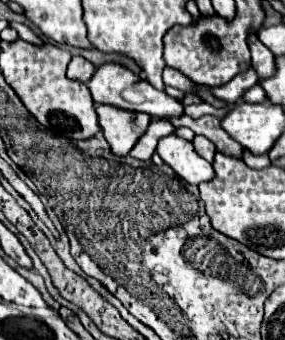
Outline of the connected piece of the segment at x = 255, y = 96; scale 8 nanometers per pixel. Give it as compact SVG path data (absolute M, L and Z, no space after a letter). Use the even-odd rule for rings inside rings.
M256 84L244 93L242 99L248 103L261 103L266 101L267 97L265 96L265 91L261 88L261 86Z

